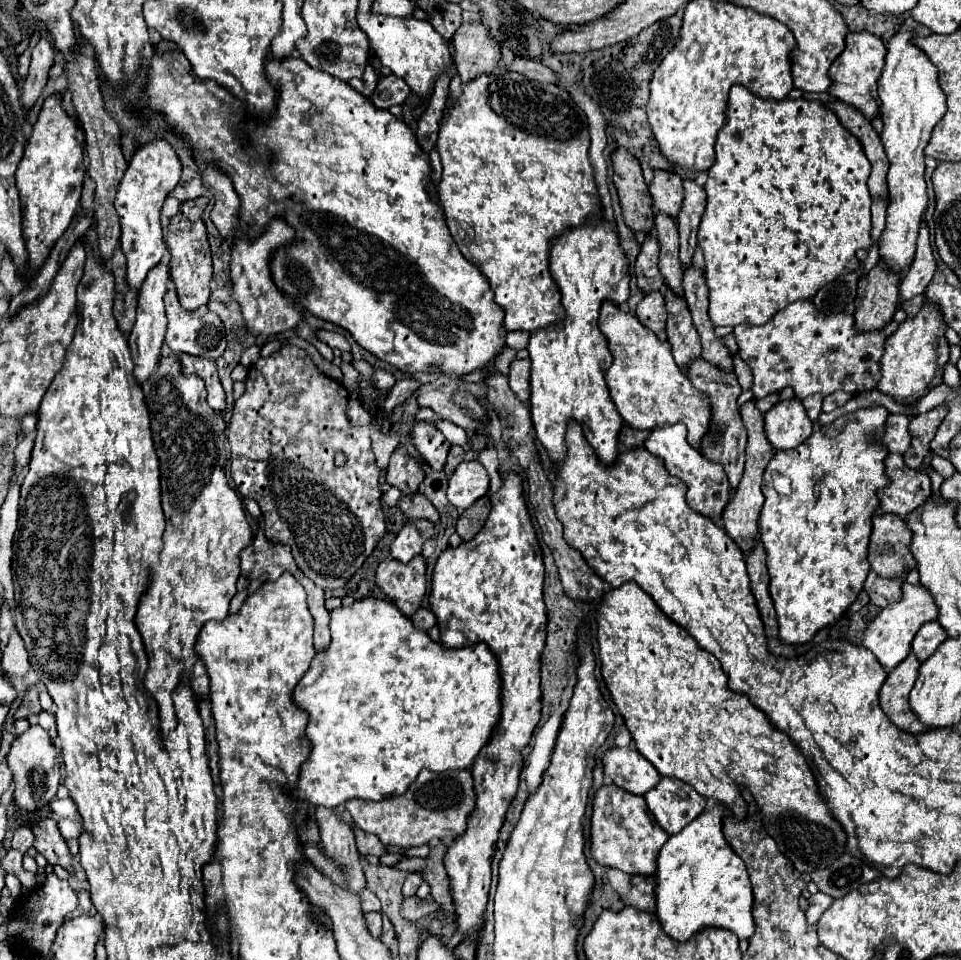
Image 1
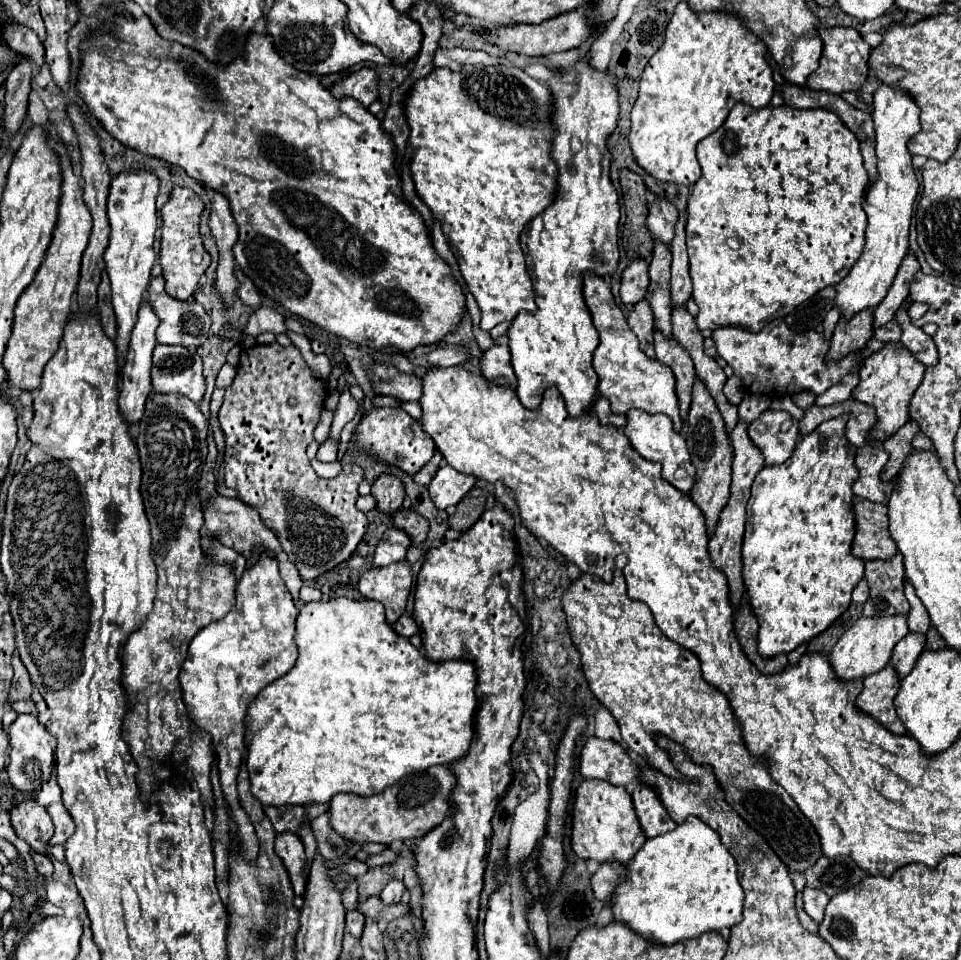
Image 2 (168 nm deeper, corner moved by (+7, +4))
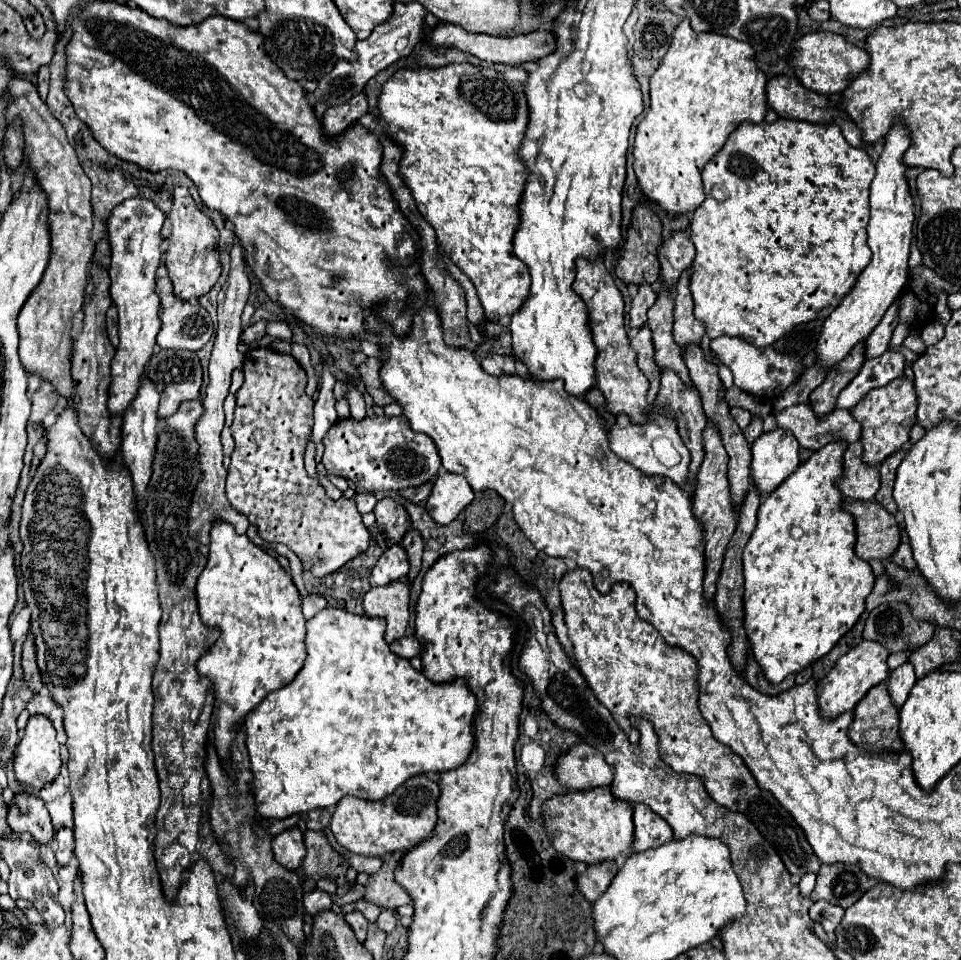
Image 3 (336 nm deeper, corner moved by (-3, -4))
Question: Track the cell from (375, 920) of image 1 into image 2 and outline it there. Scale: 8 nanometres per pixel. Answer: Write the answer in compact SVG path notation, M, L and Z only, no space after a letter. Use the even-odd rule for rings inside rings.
M348 911L348 913L346 913L346 929L348 929L356 939L360 939L362 927L364 927L364 915L358 913L358 911Z

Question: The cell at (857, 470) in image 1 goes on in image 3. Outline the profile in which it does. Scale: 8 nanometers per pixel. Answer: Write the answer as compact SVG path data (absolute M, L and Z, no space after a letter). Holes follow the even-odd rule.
M782 429L762 433L752 443L754 485L760 495L772 493L762 501L756 529L744 547L744 627L752 643L754 657L766 679L772 683L780 683L786 675L800 673L804 667L824 657L838 639L854 627L858 617L864 613L864 599L874 587L872 567L854 553L854 517L844 511L842 493L836 485L836 481L842 479L842 455L846 451L846 443L840 439L836 443L828 443L812 453L812 457L802 465L798 451L800 445L794 435Z

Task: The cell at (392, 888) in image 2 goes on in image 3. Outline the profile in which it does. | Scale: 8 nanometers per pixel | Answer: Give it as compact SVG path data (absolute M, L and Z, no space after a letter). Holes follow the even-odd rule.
M384 909L382 913L380 913L380 917L378 917L378 927L382 929L382 931L386 931L386 933L390 933L396 925L398 925L398 913L396 913L396 909Z

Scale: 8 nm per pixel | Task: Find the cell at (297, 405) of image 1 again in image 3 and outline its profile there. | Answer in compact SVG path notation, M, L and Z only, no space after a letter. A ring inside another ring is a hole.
M264 347L250 349L244 355L244 385L236 393L234 421L230 425L236 449L228 467L226 495L234 509L250 519L250 525L258 529L258 535L268 543L288 545L302 561L302 567L314 577L326 577L338 571L356 555L364 553L370 543L370 533L362 523L362 515L356 509L354 499L330 499L324 487L306 473L304 451L312 435L312 407L314 399L306 395L306 373L292 355L270 351Z

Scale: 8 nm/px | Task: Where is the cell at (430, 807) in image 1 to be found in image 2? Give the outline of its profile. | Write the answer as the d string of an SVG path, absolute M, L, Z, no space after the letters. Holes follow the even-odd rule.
M436 765L426 771L406 775L398 783L386 787L384 793L378 793L372 797L360 797L354 793L338 793L330 799L330 811L328 811L330 827L352 843L384 843L384 845L388 845L390 841L396 841L396 839L406 841L406 839L424 837L430 829L434 829L438 823L442 823L450 815L448 797L452 793L452 785L454 785L454 775L450 773L450 769L444 765Z

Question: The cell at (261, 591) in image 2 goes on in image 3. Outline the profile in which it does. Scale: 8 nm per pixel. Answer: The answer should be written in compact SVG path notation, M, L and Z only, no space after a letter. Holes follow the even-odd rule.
M214 523L210 533L210 555L204 571L198 577L196 593L198 593L198 611L202 621L208 627L220 627L222 635L218 641L210 647L202 659L198 659L198 673L208 677L214 683L214 747L218 757L222 759L222 767L228 771L228 775L234 779L234 771L230 765L230 747L238 735L238 729L244 721L244 715L248 715L254 707L260 705L260 701L270 693L284 685L288 685L296 673L302 669L306 659L304 649L304 635L306 635L306 619L302 615L302 603L296 585L292 583L292 577L280 567L280 563L270 557L262 547L254 545L248 535L238 535L232 525L228 523Z

